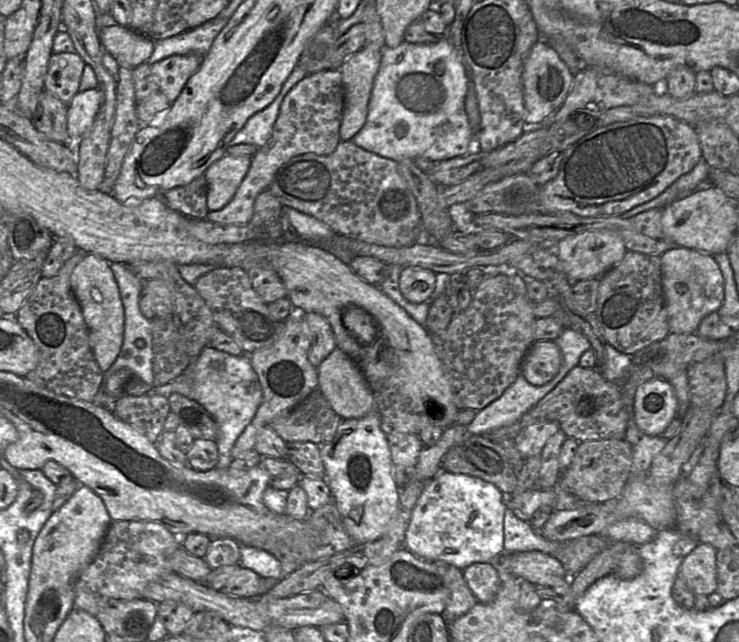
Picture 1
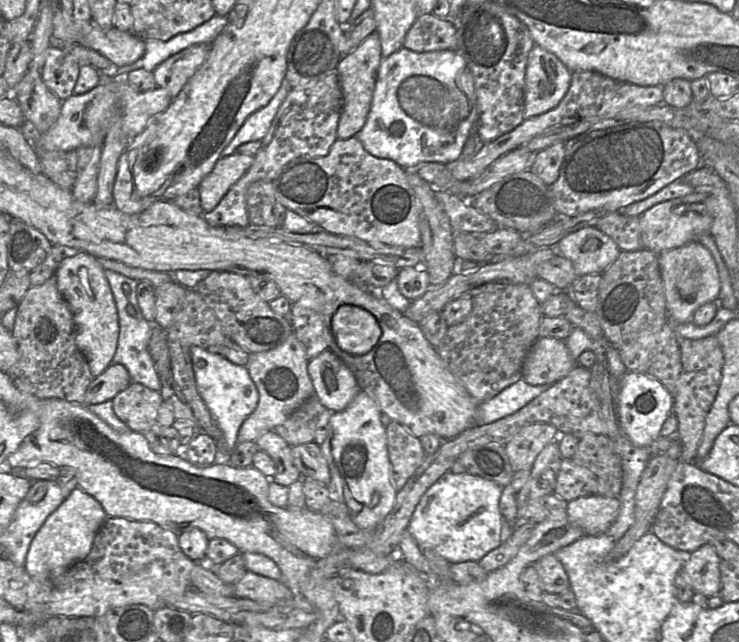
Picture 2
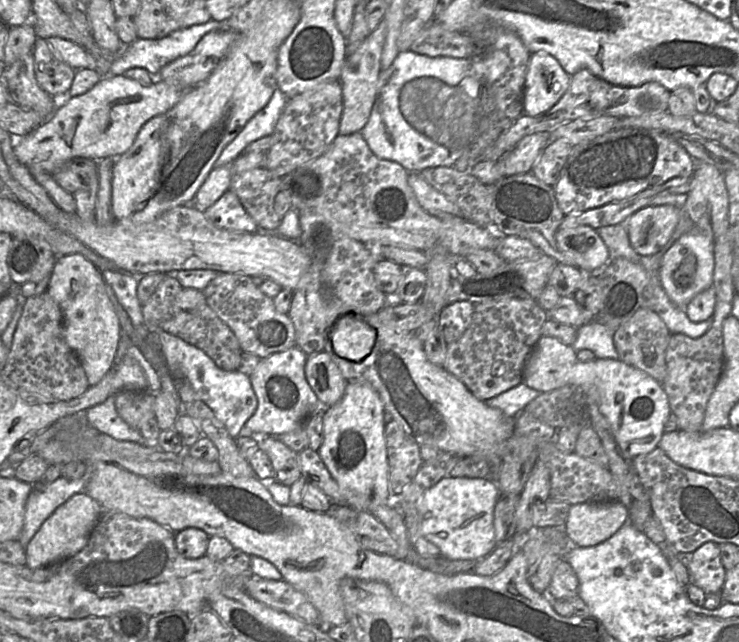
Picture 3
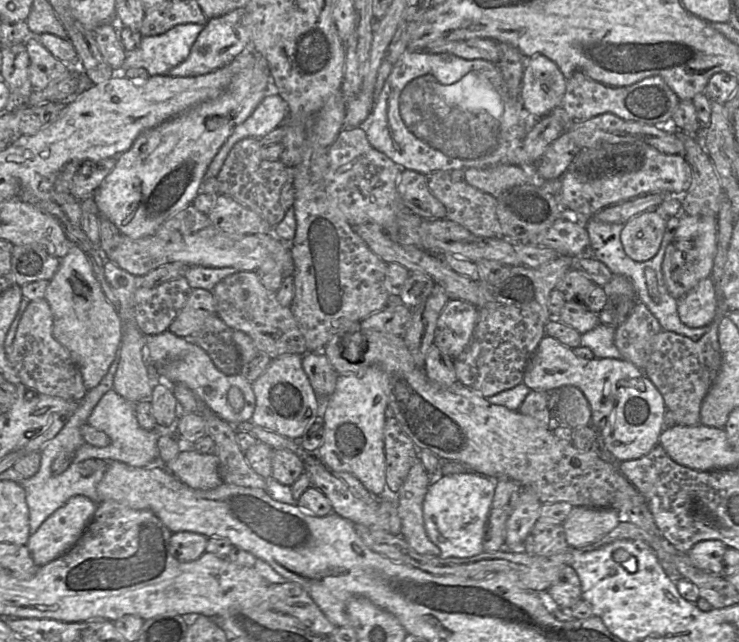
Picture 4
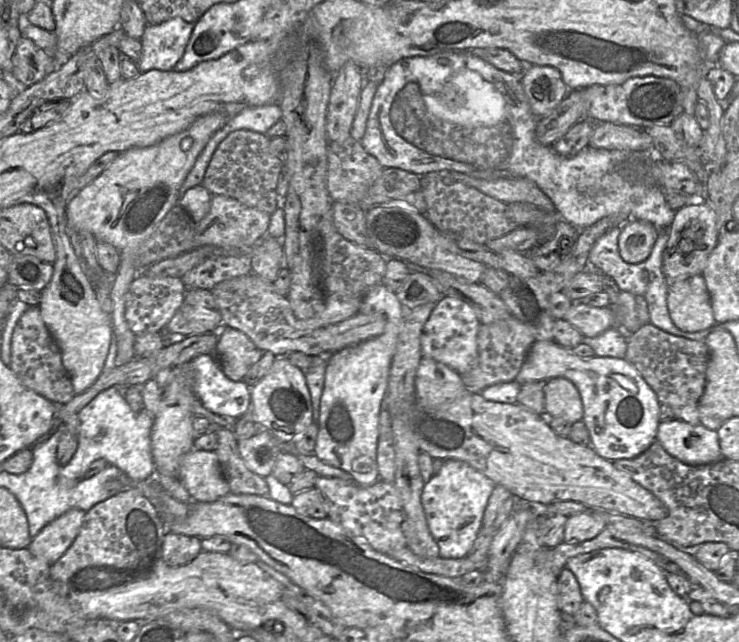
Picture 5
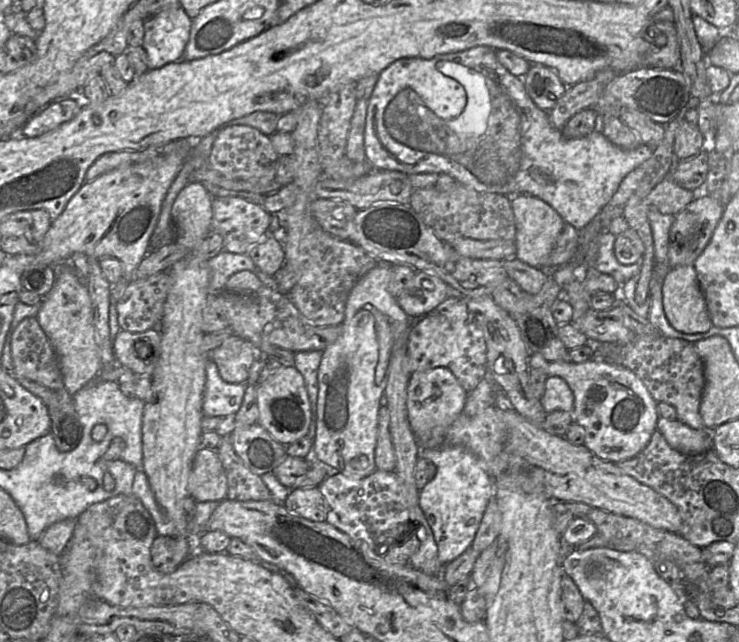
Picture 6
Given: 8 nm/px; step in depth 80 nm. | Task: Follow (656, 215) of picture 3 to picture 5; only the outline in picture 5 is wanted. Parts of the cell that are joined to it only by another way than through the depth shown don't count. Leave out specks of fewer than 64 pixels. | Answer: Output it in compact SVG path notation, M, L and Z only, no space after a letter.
M631 219L621 226L618 250L621 258L630 264L645 261L652 252L660 230L645 220Z

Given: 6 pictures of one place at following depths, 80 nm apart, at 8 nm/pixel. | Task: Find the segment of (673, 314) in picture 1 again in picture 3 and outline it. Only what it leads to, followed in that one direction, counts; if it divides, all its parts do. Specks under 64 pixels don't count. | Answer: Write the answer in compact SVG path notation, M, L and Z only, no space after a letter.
M697 228L681 235L664 253L660 268L660 283L669 299L678 307L685 306L699 293L713 285L714 238Z

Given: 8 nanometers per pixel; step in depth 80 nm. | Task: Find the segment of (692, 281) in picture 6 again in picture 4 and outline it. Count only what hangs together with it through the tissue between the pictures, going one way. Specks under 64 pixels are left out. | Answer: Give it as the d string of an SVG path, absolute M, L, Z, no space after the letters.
M711 277L702 279L677 300L677 311L683 324L690 328L710 326L717 308L717 287Z

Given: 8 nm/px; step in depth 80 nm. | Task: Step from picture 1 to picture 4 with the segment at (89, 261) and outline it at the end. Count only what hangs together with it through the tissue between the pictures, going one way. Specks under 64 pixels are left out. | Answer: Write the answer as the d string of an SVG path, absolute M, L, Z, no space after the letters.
M72 245L50 279L44 298L53 313L54 338L67 349L78 366L85 389L99 384L107 373L121 343L121 320L107 300L87 256Z

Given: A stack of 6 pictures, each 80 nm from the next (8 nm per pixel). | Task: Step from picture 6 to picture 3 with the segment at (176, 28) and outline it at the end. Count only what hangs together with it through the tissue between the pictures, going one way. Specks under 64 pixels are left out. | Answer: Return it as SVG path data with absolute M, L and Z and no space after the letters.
M210 19L207 23L181 28L159 39L137 39L130 44L124 54L111 64L109 75L124 75L132 68L145 68L155 77L159 76L161 69L177 58L189 54L208 32L221 30L227 27L226 21Z

